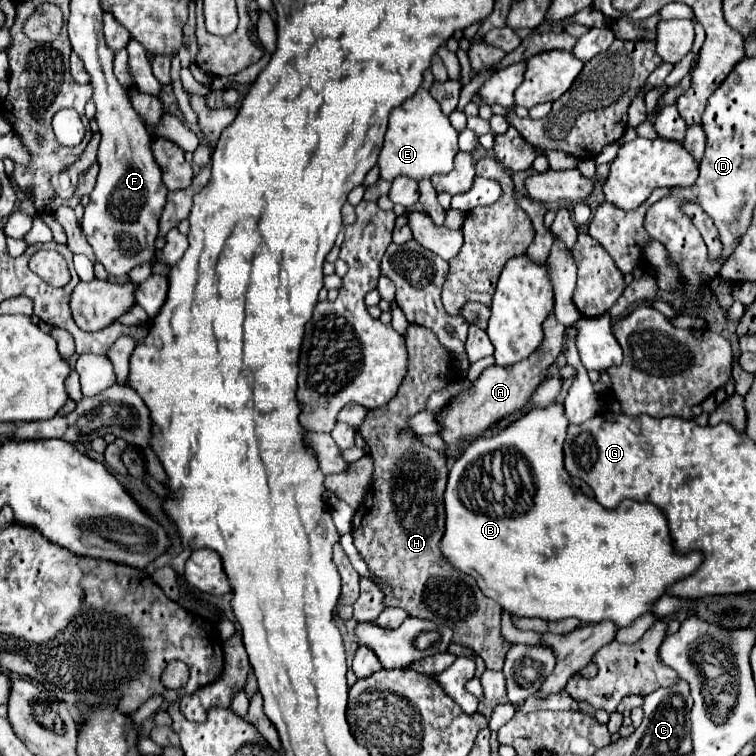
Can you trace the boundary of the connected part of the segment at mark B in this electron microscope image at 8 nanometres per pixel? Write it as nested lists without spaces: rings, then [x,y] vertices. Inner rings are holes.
[[[551,403],[543,409],[531,409],[519,421],[507,425],[493,437],[473,441],[449,471],[445,491],[445,535],[441,549],[455,569],[471,575],[487,597],[493,597],[503,609],[517,617],[539,617],[559,621],[577,617],[583,623],[613,621],[617,627],[629,627],[635,619],[651,613],[655,601],[667,593],[667,587],[689,577],[703,563],[701,551],[685,555],[675,553],[665,513],[647,501],[625,499],[619,509],[605,509],[593,497],[571,487],[563,465],[563,443],[567,431],[563,405]],[[509,457],[525,457],[535,491],[529,493],[519,483]],[[493,489],[505,489],[505,499],[495,499]]]

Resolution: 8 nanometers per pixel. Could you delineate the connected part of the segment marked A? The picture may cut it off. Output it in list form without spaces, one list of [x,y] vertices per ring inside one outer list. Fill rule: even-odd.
[[[549,315],[543,323],[543,341],[537,347],[537,351],[533,351],[529,357],[525,357],[523,361],[519,361],[511,367],[497,367],[497,365],[487,367],[479,375],[479,379],[471,385],[471,389],[467,393],[463,393],[463,401],[459,401],[459,405],[451,405],[451,409],[443,409],[439,413],[439,421],[443,421],[441,435],[449,443],[447,455],[459,457],[461,455],[459,439],[463,439],[467,435],[477,437],[485,429],[489,429],[493,425],[493,421],[499,421],[505,415],[509,415],[517,409],[523,409],[527,405],[535,387],[545,379],[547,367],[557,359],[557,355],[561,351],[561,343],[563,343],[563,333],[565,333],[565,327],[561,323],[557,323],[555,315]]]

